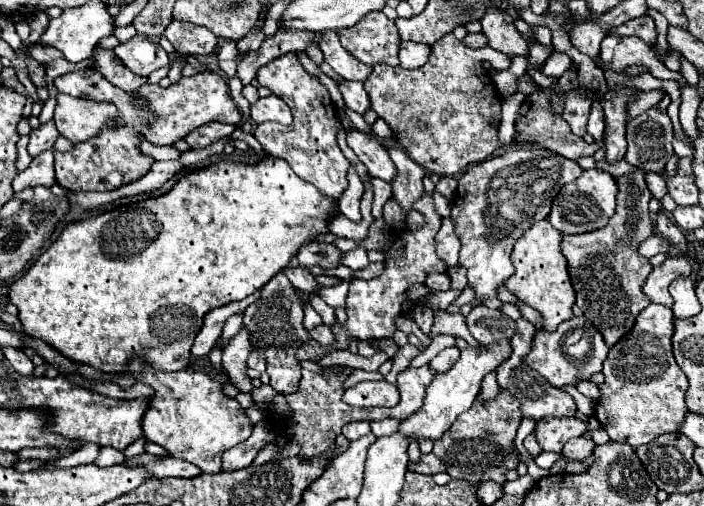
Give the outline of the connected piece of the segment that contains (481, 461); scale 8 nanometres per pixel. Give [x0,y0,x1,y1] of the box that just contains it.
[434,390,522,484]

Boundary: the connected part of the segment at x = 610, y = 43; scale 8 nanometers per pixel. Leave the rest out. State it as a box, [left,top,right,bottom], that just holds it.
[598,36,680,80]

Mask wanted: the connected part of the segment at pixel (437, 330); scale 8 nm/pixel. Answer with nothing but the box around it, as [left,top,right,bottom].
[428,310,482,347]

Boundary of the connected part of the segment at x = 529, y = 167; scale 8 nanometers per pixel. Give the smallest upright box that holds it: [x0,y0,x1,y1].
[452,148,582,304]

